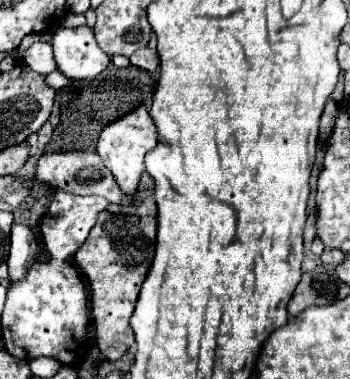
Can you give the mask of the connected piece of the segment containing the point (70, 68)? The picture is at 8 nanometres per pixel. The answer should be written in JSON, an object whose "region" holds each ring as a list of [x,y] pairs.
{"region":[[[59,26],[51,38],[57,70],[69,80],[91,80],[101,74],[111,58],[97,46],[93,30],[87,26]]]}

